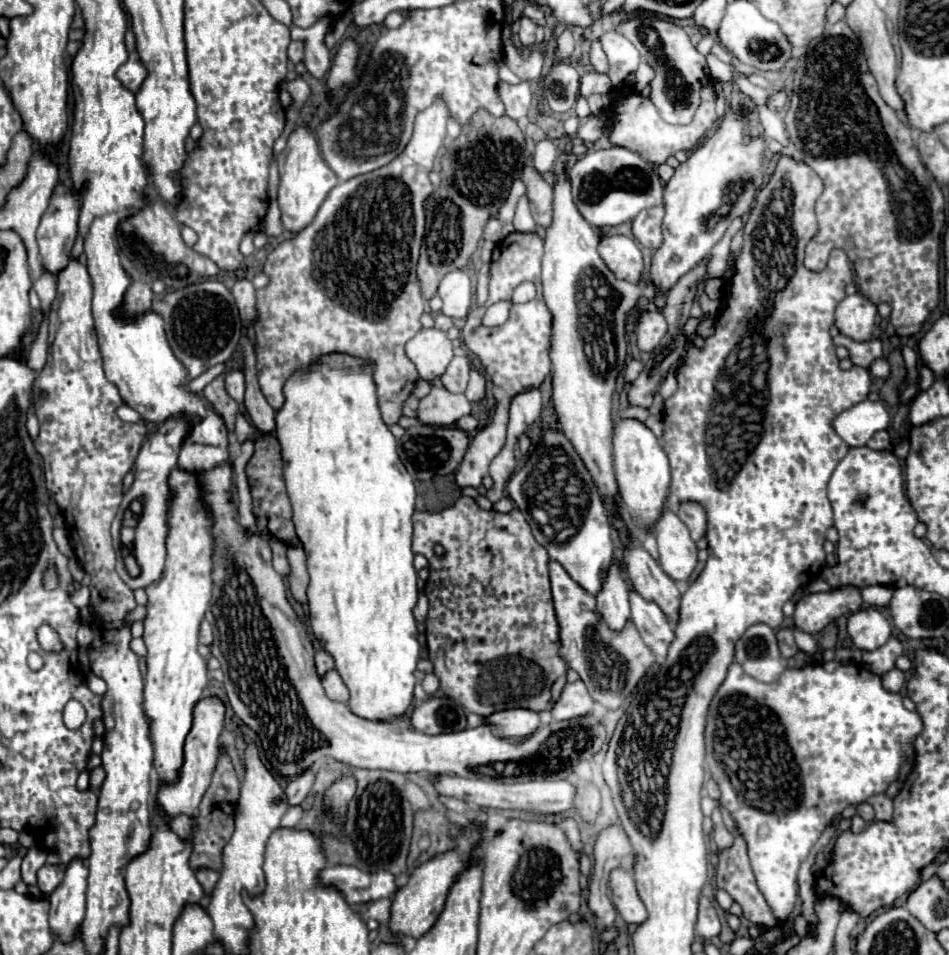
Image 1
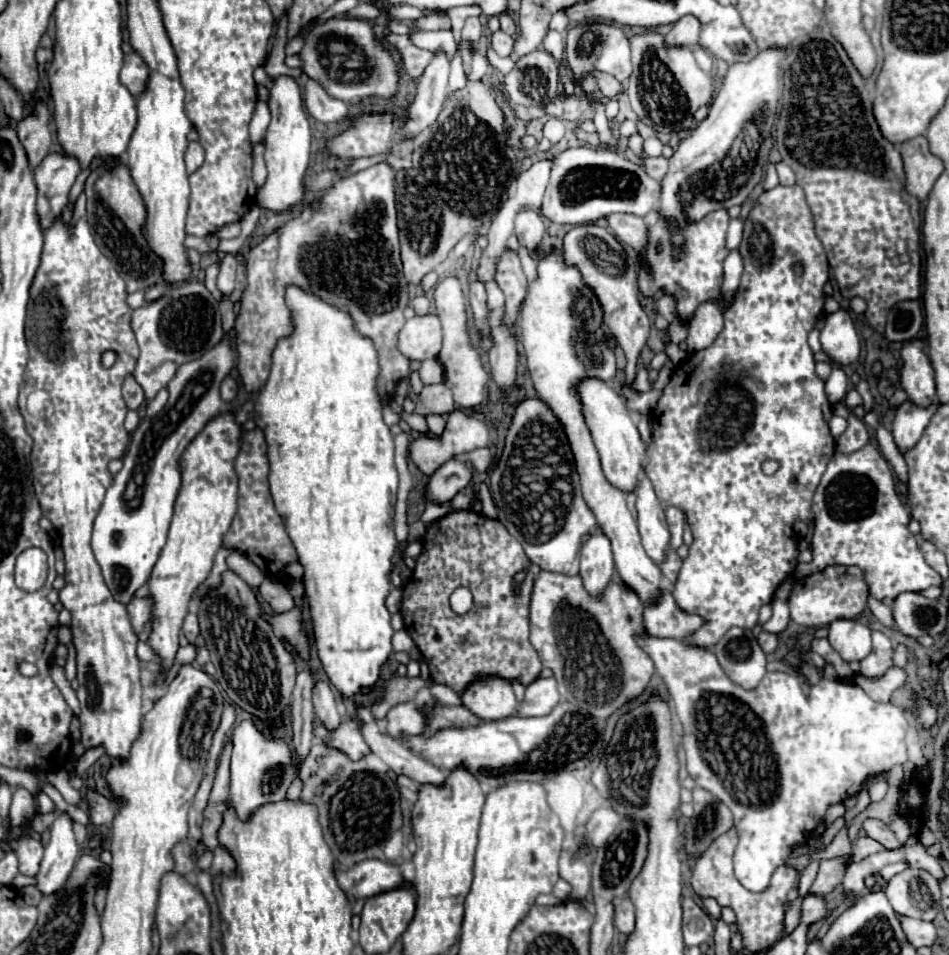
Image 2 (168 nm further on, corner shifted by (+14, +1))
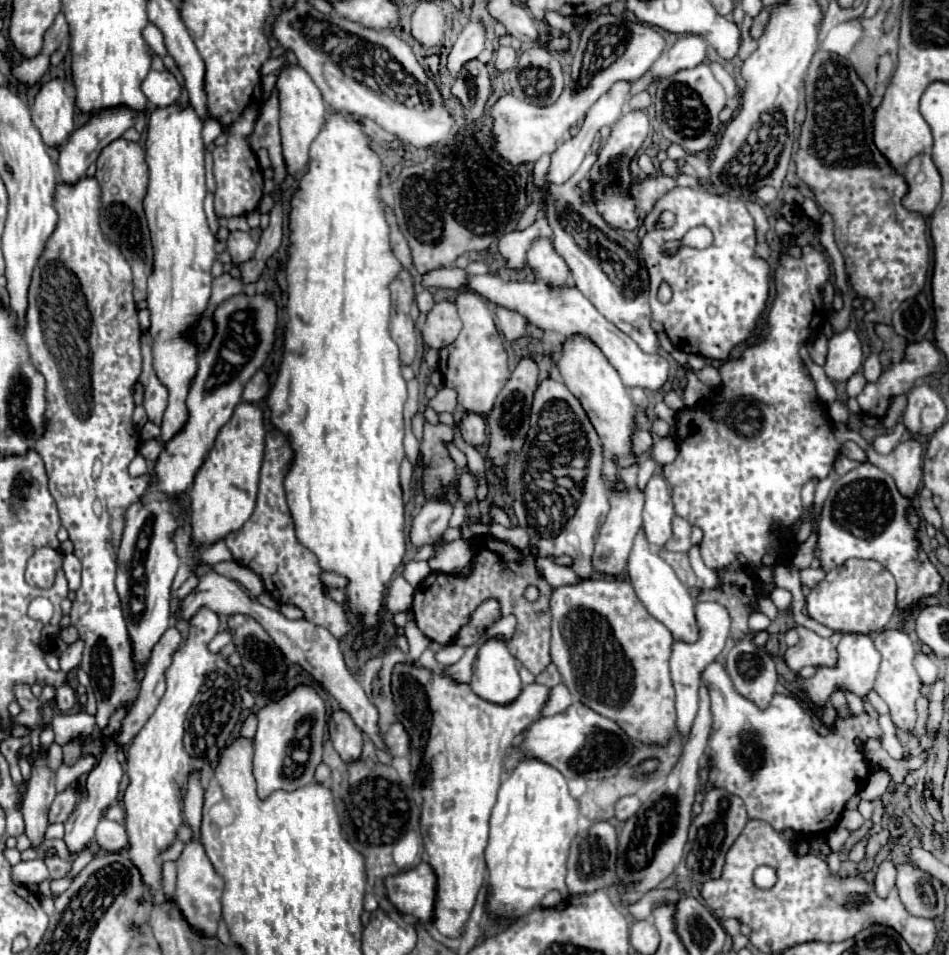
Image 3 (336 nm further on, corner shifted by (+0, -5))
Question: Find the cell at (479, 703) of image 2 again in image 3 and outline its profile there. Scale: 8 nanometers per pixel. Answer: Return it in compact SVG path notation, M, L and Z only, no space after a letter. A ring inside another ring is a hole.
M493 637L479 647L473 661L471 689L479 697L499 705L513 701L521 693L523 685L517 673L515 657L509 653L509 647L503 639Z

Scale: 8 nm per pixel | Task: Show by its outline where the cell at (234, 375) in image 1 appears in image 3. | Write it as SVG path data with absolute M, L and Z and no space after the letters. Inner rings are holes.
M257 371L251 381L245 385L243 389L243 401L249 403L259 403L261 399L265 399L265 395L269 393L269 379L265 371Z

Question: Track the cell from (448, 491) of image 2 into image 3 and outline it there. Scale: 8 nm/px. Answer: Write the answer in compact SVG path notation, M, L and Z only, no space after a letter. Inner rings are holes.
M431 499L423 505L423 509L413 519L409 537L411 543L419 549L423 545L433 545L447 529L449 517L453 513L453 507L447 499Z

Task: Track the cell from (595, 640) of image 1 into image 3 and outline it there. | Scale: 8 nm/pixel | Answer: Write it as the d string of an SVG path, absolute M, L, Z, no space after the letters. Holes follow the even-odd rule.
M587 579L551 595L551 659L577 701L611 717L633 741L665 747L675 731L675 689L669 675L673 637L635 597L629 581Z

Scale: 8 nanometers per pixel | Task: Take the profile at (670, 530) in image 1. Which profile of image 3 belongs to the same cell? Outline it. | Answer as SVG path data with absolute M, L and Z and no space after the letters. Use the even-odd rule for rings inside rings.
M653 475L645 485L645 507L643 507L643 529L651 545L661 547L671 537L673 501L669 485L663 475Z

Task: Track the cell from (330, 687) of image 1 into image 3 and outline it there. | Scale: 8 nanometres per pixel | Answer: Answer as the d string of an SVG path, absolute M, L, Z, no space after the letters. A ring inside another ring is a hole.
M335 711L329 719L331 729L331 741L335 751L341 755L345 763L353 763L361 757L363 749L363 731L347 717L343 711Z

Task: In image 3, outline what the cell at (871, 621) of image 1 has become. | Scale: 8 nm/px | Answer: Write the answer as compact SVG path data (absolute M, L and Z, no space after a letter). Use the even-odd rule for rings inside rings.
M843 633L843 639L839 641L839 647L837 647L837 663L833 667L817 667L817 673L813 677L809 677L809 679L797 677L795 683L807 695L807 699L819 709L829 705L831 695L835 691L851 691L851 693L855 693L857 697L863 699L863 697L869 695L869 691L873 691L879 661L881 661L881 657L879 657L879 653L873 645L871 635Z

